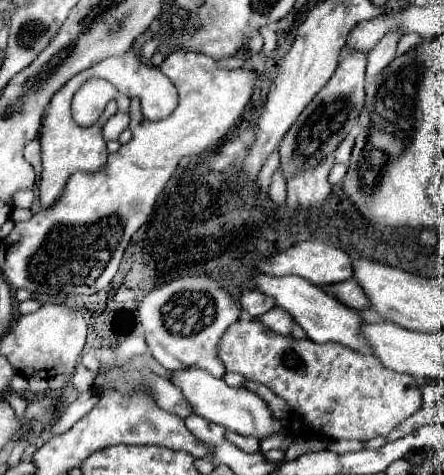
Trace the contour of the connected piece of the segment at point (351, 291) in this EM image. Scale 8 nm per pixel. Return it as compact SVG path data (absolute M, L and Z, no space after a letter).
M354 279L324 285L322 289L328 291L330 295L334 295L342 305L346 305L350 309L366 309L368 307L366 297L362 297L362 289L358 289L358 283Z

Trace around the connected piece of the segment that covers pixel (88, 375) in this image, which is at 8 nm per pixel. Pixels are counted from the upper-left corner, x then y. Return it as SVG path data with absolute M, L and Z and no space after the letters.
M78 365L72 375L72 385L78 393L86 393L94 385L94 373L88 371L84 365Z

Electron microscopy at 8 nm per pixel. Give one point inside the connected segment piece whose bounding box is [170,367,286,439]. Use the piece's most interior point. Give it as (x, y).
(239, 410)

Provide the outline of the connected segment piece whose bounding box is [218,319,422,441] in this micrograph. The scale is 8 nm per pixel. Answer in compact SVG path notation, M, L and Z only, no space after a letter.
M238 319L230 325L218 343L218 359L224 363L226 373L240 373L248 381L262 383L288 403L292 409L288 433L292 437L316 435L326 441L338 441L332 437L356 437L358 441L370 441L374 437L386 437L394 425L400 425L422 407L422 393L414 385L414 377L390 373L390 369L382 369L374 357L352 351L340 343L318 345L310 339L288 339L270 333L270 329L258 325L256 319Z

